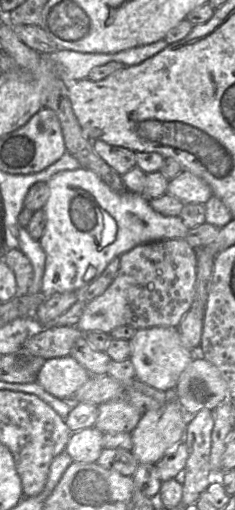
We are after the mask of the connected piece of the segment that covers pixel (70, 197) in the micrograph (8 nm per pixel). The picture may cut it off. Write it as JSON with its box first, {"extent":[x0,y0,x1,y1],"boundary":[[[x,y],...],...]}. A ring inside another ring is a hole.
{"extent":[39,168,188,298],"boundary":[[[85,168],[62,171],[54,175],[48,182],[50,196],[43,210],[46,215],[46,226],[39,243],[45,253],[45,268],[42,278],[41,293],[49,298],[57,293],[80,292],[95,281],[108,264],[116,257],[130,251],[134,247],[167,239],[184,239],[188,229],[179,216],[163,216],[155,212],[144,194],[124,191],[116,193],[93,171]],[[108,214],[115,220],[117,233],[114,241],[101,247],[103,215]]]}

